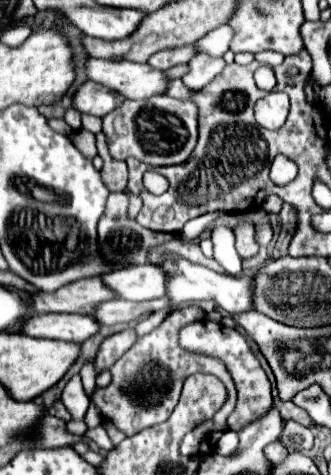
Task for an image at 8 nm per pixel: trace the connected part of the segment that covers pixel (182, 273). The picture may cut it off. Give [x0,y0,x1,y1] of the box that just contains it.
[162,256,254,316]

